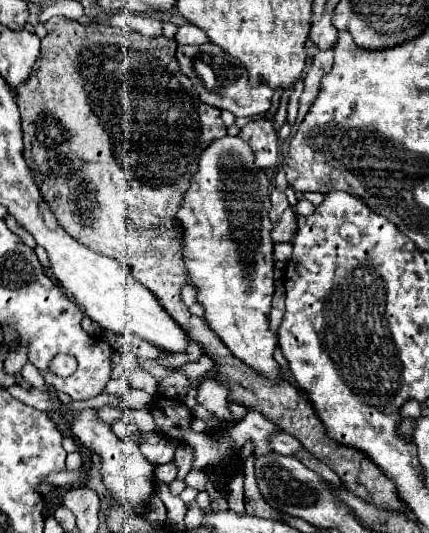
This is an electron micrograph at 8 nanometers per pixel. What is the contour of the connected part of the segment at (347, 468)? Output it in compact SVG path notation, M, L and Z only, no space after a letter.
M54 16L46 22L48 34L42 38L40 56L30 72L30 80L16 88L18 108L22 116L24 132L24 158L28 168L34 172L34 178L42 190L44 200L56 214L60 226L74 236L86 248L116 258L120 264L132 270L134 278L144 284L156 300L162 302L162 308L170 312L190 340L202 344L202 352L214 360L214 378L228 390L228 400L242 404L248 410L256 410L266 416L270 422L296 440L320 462L332 468L344 482L344 486L360 496L366 502L372 502L382 508L398 508L406 512L406 506L400 502L394 484L380 472L380 468L368 460L362 452L340 446L326 436L324 424L314 414L310 400L294 388L290 382L270 384L250 366L234 358L222 340L206 326L198 316L192 316L190 310L180 302L180 288L188 282L184 260L182 260L182 232L174 224L174 214L182 204L182 196L188 190L192 174L198 170L200 152L216 138L226 136L226 126L220 118L220 110L204 104L198 98L198 90L186 74L182 74L174 52L178 44L168 38L146 38L132 30L122 30L114 26L84 26L80 22Z

